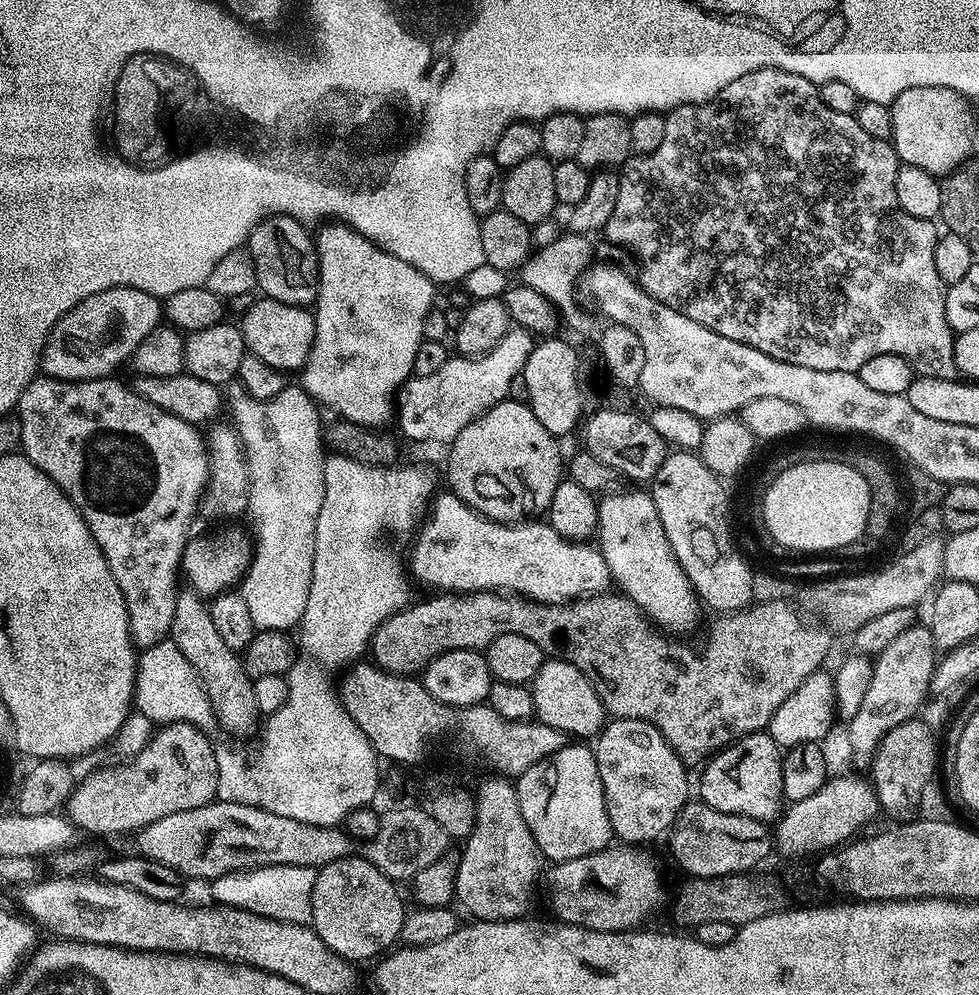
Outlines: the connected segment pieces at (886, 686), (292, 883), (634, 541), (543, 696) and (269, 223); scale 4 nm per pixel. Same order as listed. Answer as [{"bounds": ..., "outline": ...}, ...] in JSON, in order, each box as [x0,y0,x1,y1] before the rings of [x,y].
[{"bounds":[846,627,938,758],"outline":[[[920,627],[902,630],[902,634],[886,646],[886,650],[875,653],[870,687],[866,689],[862,710],[858,710],[858,714],[854,714],[854,718],[846,724],[848,744],[854,755],[865,758],[875,756],[882,737],[894,730],[894,726],[913,719],[929,699],[938,652],[932,643],[931,627]]]},{"bounds":[211,864,317,925],"outline":[[[271,864],[261,868],[245,868],[243,872],[231,872],[211,881],[212,900],[245,908],[259,916],[274,918],[278,922],[294,922],[311,925],[312,895],[317,869],[289,864]]]},{"bounds":[598,491,702,633],"outline":[[[644,491],[616,492],[613,496],[607,496],[603,497],[605,500],[599,501],[598,547],[601,554],[604,555],[609,577],[614,581],[614,584],[620,587],[617,589],[623,595],[640,607],[641,612],[652,621],[653,625],[659,626],[669,633],[690,631],[700,620],[702,604],[696,591],[692,589],[690,578],[682,570],[682,566],[666,538],[666,530],[662,530],[662,522],[658,518],[651,495]]]},{"bounds":[530,658,606,738],"outline":[[[559,658],[545,659],[538,674],[530,681],[534,698],[534,716],[541,724],[554,726],[554,730],[562,730],[572,738],[595,737],[606,723],[604,703],[598,698],[594,686],[570,662]]]},{"bounds":[246,216,320,308],"outline":[[[270,216],[248,235],[246,251],[252,256],[258,288],[269,300],[308,308],[315,305],[320,289],[320,259],[316,257],[313,233],[289,216]]]}]

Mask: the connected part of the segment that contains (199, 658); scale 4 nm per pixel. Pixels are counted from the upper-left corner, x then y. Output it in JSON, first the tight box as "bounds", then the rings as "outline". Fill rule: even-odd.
{"bounds":[170,591,256,736],"outline":[[[181,591],[174,602],[174,622],[170,638],[186,654],[186,662],[195,670],[200,685],[204,687],[204,693],[208,695],[208,704],[212,708],[212,715],[217,725],[221,724],[232,736],[248,736],[256,728],[256,703],[254,702],[254,690],[252,689],[253,679],[246,674],[243,659],[218,635],[218,629],[214,626],[214,618],[210,618],[208,604],[195,591]]]}

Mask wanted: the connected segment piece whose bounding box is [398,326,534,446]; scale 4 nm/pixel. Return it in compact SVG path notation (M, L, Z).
M512 326L489 352L480 355L453 355L442 370L405 380L398 393L400 428L412 440L433 440L451 445L452 440L486 410L508 399L510 382L523 373L526 358L534 347L531 332Z

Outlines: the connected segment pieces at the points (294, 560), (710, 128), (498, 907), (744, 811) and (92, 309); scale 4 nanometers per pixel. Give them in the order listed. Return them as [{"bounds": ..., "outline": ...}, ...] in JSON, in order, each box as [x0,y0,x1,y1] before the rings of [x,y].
[{"bounds":[226,382,326,630],"outline":[[[238,382],[227,385],[226,408],[232,411],[231,423],[236,435],[240,437],[244,461],[248,463],[247,511],[252,512],[252,524],[256,527],[252,564],[245,572],[238,591],[250,609],[250,619],[254,621],[257,630],[292,630],[299,625],[306,610],[306,594],[310,594],[314,562],[314,530],[318,526],[318,510],[322,510],[326,444],[322,439],[322,426],[320,430],[321,409],[299,383],[289,383],[282,394],[274,394],[274,398],[259,400]]]},{"bounds":[603,67,958,379],"outline":[[[766,67],[752,68],[748,74],[742,74],[742,78],[734,78],[734,82],[730,82],[730,86],[723,88],[712,100],[705,100],[702,104],[680,104],[664,116],[664,121],[666,122],[666,135],[662,137],[658,150],[654,150],[649,156],[633,155],[624,161],[622,171],[619,173],[618,202],[614,206],[614,214],[610,214],[610,222],[606,222],[603,231],[603,235],[608,236],[610,243],[622,244],[636,255],[636,260],[640,263],[638,283],[646,294],[650,294],[650,298],[662,302],[662,306],[670,306],[670,310],[678,310],[678,314],[686,314],[686,318],[694,318],[694,322],[706,326],[706,330],[714,330],[714,334],[722,334],[722,338],[734,338],[734,342],[754,346],[754,350],[762,350],[762,354],[770,354],[770,358],[778,358],[782,362],[790,362],[794,366],[806,366],[806,370],[859,373],[860,368],[866,366],[866,362],[870,362],[870,358],[878,358],[878,354],[898,354],[910,362],[916,376],[957,379],[958,373],[954,362],[956,341],[951,326],[946,322],[946,302],[944,301],[946,286],[942,282],[942,278],[938,278],[938,269],[934,267],[934,246],[938,228],[933,221],[914,218],[914,214],[906,214],[906,210],[902,210],[902,206],[898,206],[898,193],[894,190],[894,178],[898,174],[901,163],[896,158],[895,147],[889,141],[870,138],[870,134],[866,134],[866,130],[862,130],[862,126],[858,126],[855,115],[838,114],[838,110],[830,110],[830,106],[826,106],[826,102],[822,102],[818,85],[802,78],[802,74],[790,74],[786,70]]]},{"bounds":[456,778,542,920],"outline":[[[492,778],[496,780],[488,780],[481,786],[480,792],[476,796],[476,829],[473,830],[468,839],[463,841],[462,848],[464,854],[459,855],[460,866],[458,870],[458,878],[456,879],[456,900],[466,911],[469,917],[476,920],[518,920],[525,915],[524,912],[528,908],[528,903],[532,900],[532,895],[536,892],[536,879],[540,876],[540,864],[542,865],[542,857],[538,842],[534,842],[534,834],[526,826],[526,818],[522,818],[522,806],[518,806],[518,794],[516,793],[516,785],[508,778]]]},{"bounds":[699,731,786,821],"outline":[[[767,731],[743,736],[741,740],[735,740],[715,753],[703,765],[699,799],[719,812],[738,814],[751,820],[775,821],[786,804],[782,790],[783,761],[780,745],[774,742]]]},{"bounds":[40,288,162,380],"outline":[[[111,288],[110,290],[102,290],[98,294],[90,294],[90,298],[86,298],[82,302],[78,302],[78,306],[74,306],[65,316],[60,317],[53,326],[52,332],[48,335],[48,341],[44,343],[44,353],[40,355],[40,368],[43,375],[52,376],[55,380],[102,380],[113,375],[115,368],[120,368],[123,364],[127,365],[132,359],[134,350],[142,342],[142,338],[146,338],[146,334],[150,334],[162,324],[162,304],[157,297],[146,294],[142,290],[134,290],[133,288]]]}]

